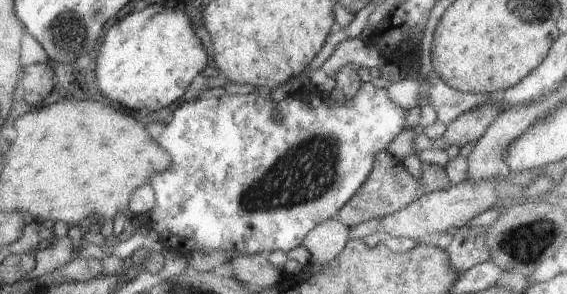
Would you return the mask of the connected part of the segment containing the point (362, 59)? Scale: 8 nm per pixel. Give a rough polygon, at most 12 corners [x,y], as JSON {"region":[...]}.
{"region":[[358,38],[337,41],[320,72],[334,78],[346,64],[369,69],[387,59]]}

